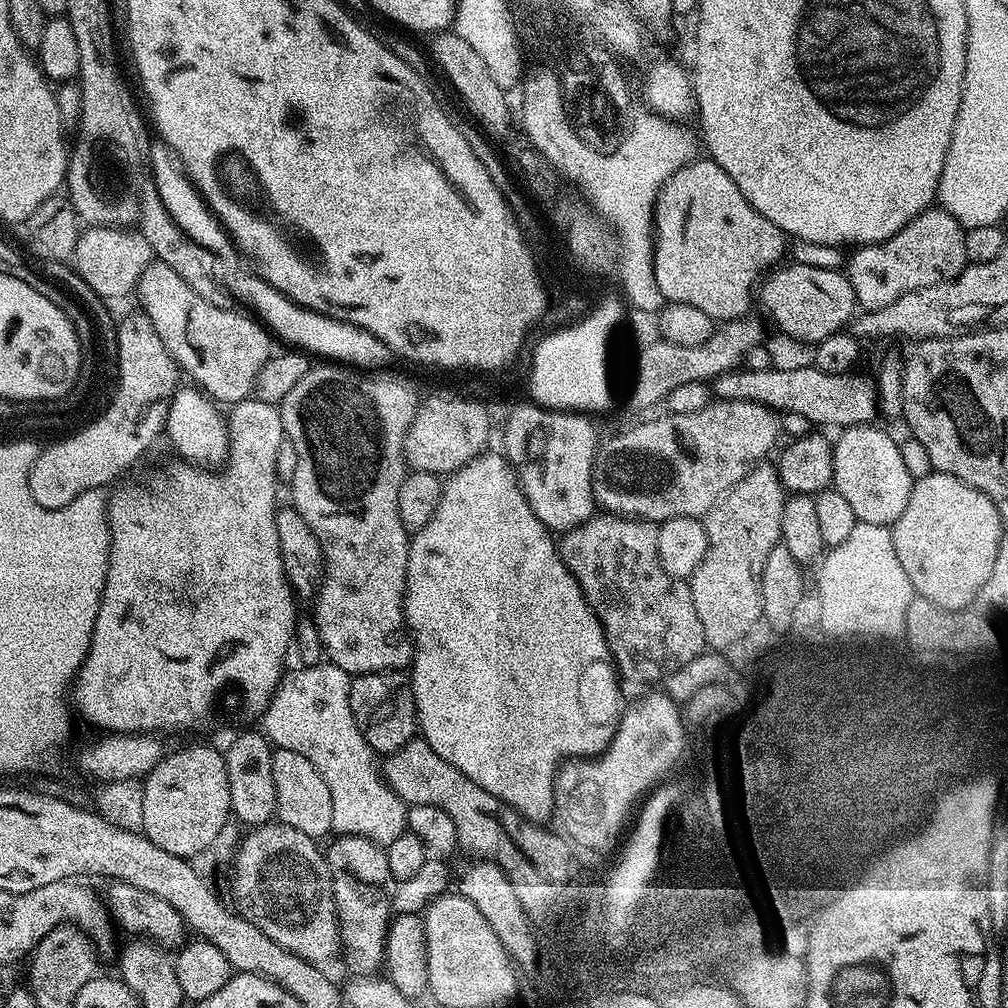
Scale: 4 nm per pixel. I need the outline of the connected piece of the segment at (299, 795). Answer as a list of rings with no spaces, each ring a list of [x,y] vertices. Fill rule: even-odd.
[[[276,748],[272,753],[272,765],[276,795],[275,819],[286,826],[294,826],[294,830],[302,830],[302,834],[313,838],[329,835],[332,832],[334,805],[330,803],[330,790],[326,787],[326,782],[322,782],[322,774],[314,770],[310,758],[294,754],[294,750]]]

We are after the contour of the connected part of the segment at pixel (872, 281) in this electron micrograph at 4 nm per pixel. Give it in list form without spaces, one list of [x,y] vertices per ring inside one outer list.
[[[939,206],[919,212],[902,230],[881,244],[861,244],[846,260],[846,275],[857,305],[865,312],[882,310],[910,290],[952,280],[968,263],[965,229]]]

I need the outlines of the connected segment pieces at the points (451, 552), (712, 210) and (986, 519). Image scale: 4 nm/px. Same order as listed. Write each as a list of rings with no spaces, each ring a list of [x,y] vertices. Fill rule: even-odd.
[[[493,450],[485,451],[483,454],[473,458],[473,460],[469,460],[468,463],[456,469],[455,472],[451,473],[451,475],[443,481],[438,510],[434,510],[430,522],[426,522],[426,526],[422,530],[418,530],[414,533],[408,545],[408,573],[406,574],[406,582],[404,583],[404,623],[408,625],[408,631],[414,645],[410,665],[410,683],[412,685],[412,693],[414,694],[414,706],[416,707],[416,722],[419,735],[432,747],[434,754],[438,754],[443,760],[450,762],[450,766],[462,770],[462,774],[466,774],[466,778],[470,778],[470,782],[482,786],[482,790],[494,794],[494,798],[506,802],[515,812],[521,812],[527,820],[544,822],[547,821],[547,816],[549,819],[554,812],[552,806],[552,786],[556,778],[558,765],[561,763],[562,758],[571,757],[573,754],[583,754],[585,757],[595,758],[607,748],[608,743],[614,738],[616,727],[620,724],[620,714],[622,711],[622,703],[620,704],[621,681],[618,679],[616,666],[612,662],[612,655],[610,654],[608,643],[604,637],[604,627],[600,625],[600,619],[592,613],[592,607],[584,601],[584,595],[578,586],[578,582],[573,578],[570,574],[570,570],[562,562],[558,551],[558,544],[554,539],[553,533],[545,528],[542,522],[538,522],[534,510],[530,510],[528,500],[524,497],[524,491],[520,489],[516,479],[516,472],[512,469],[512,465],[508,463],[507,459],[505,459],[499,451],[496,451],[497,453],[492,451]]]
[[[711,158],[693,159],[682,166],[656,193],[654,213],[654,278],[665,301],[695,306],[714,322],[738,320],[749,315],[748,307],[754,304],[754,289],[762,274],[777,267],[786,256],[784,231],[774,222],[762,218],[750,202],[734,186],[734,178],[722,170]]]
[[[934,470],[926,478],[913,483],[910,502],[906,502],[902,518],[891,525],[891,530],[894,554],[898,554],[898,562],[902,562],[906,578],[910,578],[913,593],[919,599],[934,602],[934,606],[945,608],[948,612],[959,612],[967,609],[967,604],[975,605],[978,590],[982,590],[986,578],[990,578],[994,558],[998,558],[1000,539],[1006,535],[1006,524],[986,494],[950,474]]]

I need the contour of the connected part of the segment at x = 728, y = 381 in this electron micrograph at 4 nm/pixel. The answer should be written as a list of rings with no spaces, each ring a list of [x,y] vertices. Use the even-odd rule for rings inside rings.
[[[747,366],[723,372],[711,381],[710,387],[722,400],[749,400],[771,408],[777,414],[789,412],[812,424],[840,424],[841,429],[864,426],[877,419],[876,385],[871,379],[857,374],[822,374],[815,366],[750,370]]]

